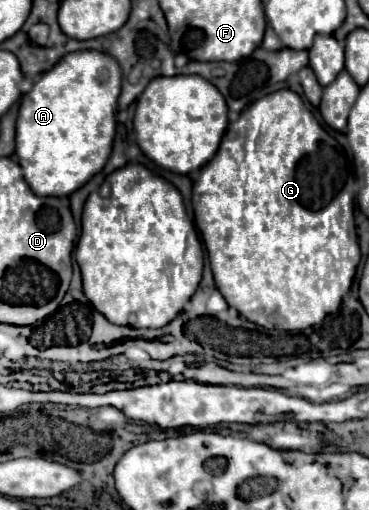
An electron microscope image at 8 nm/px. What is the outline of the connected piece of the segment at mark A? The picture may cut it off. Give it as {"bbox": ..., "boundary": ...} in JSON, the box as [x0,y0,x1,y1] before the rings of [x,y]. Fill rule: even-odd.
{"bbox":[16,49,122,195],"boundary":[[[86,49],[64,55],[50,71],[44,71],[38,77],[38,81],[26,95],[22,95],[16,119],[16,155],[26,183],[36,195],[70,195],[106,165],[116,135],[114,115],[120,97],[120,85],[122,71],[118,61],[104,51]],[[104,69],[108,71],[106,79],[102,79]]]}

